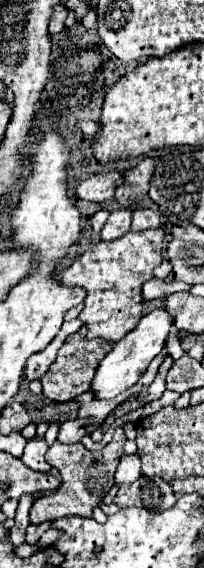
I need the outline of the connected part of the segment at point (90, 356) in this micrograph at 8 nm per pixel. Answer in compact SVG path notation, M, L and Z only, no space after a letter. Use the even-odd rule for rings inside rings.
M71 335L65 345L59 349L59 355L53 363L53 367L41 377L41 385L43 385L43 395L51 401L71 401L77 395L89 391L89 379L93 379L95 369L99 365L99 361L103 359L103 349L109 351L113 345L109 345L103 339L79 339L77 335ZM63 395L63 397L61 397ZM69 395L69 397L67 397Z

